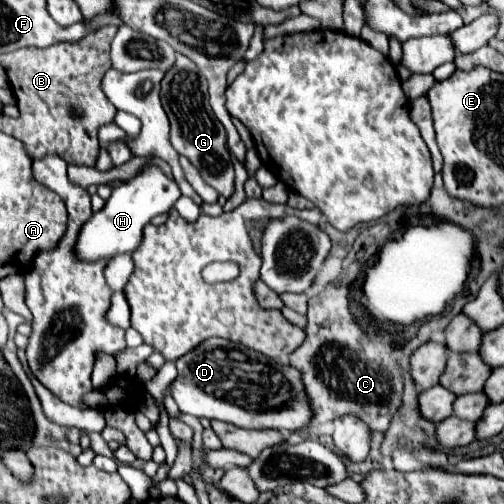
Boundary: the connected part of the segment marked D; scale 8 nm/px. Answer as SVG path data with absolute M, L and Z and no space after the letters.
M209 338L189 354L177 360L179 376L173 382L173 398L183 414L191 414L195 418L221 420L239 428L251 430L281 430L281 432L301 432L313 418L305 386L301 382L301 372L291 366L277 364L275 360L249 350L241 344L221 338Z

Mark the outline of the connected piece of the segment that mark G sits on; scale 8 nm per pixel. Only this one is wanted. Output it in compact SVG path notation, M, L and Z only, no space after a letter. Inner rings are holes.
M177 54L175 68L171 68L161 80L161 104L171 124L171 132L169 132L171 146L181 156L189 158L189 162L201 172L201 178L209 186L213 186L221 196L223 192L227 192L229 198L235 190L233 186L235 172L233 172L231 156L227 152L227 132L211 112L211 106L207 104L207 80L199 76L199 68L195 68L195 64L187 60L187 56Z

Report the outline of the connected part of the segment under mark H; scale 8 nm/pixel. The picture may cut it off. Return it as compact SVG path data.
M153 164L145 166L131 180L115 186L105 208L101 212L95 212L83 224L77 238L75 254L81 260L101 260L101 258L113 258L123 252L133 252L139 246L139 240L143 236L143 228L147 226L147 222L161 212L169 212L173 204L179 200L179 196L181 196L181 190L173 178L165 176L159 166L153 166Z

